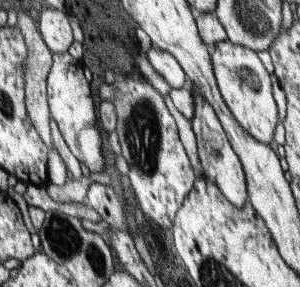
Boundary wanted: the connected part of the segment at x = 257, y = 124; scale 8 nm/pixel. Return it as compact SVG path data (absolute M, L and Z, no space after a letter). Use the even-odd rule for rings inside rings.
M223 40L211 48L211 62L219 94L233 112L235 122L239 122L239 126L243 126L243 130L247 130L247 134L251 134L255 140L273 144L273 130L279 122L279 104L275 104L275 78L271 72L267 72L267 64L259 60L259 52Z

